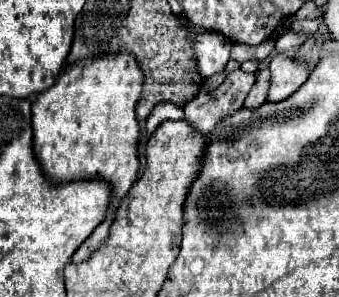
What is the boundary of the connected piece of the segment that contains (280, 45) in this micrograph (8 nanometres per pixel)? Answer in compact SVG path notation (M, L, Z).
M287 30L287 32L275 42L275 50L277 50L277 52L285 52L285 50L291 50L291 48L297 48L297 46L301 46L309 36L311 36L311 32L297 34L297 32L293 32L293 30Z

